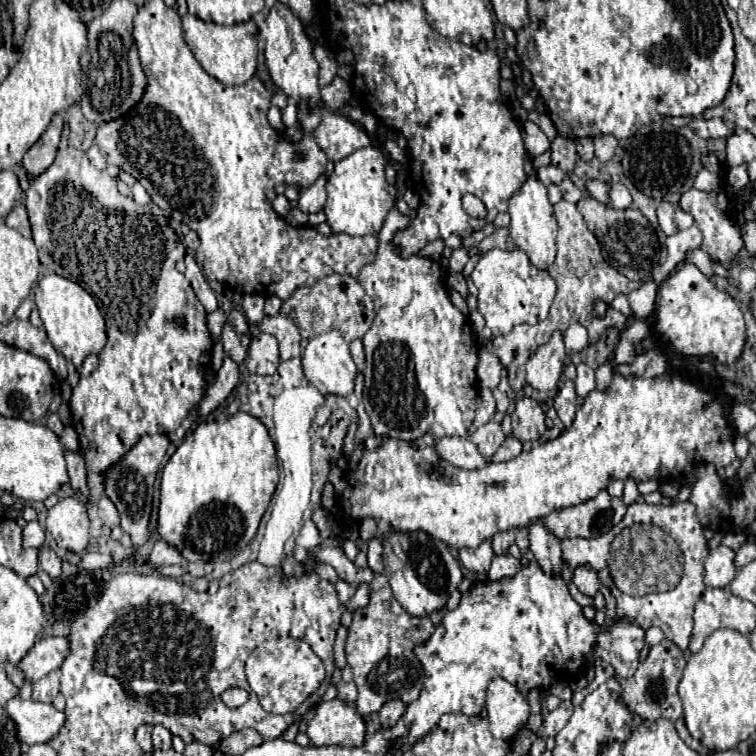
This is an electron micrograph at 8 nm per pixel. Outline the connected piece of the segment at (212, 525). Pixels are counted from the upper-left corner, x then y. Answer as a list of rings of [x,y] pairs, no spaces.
[[[237,412],[225,422],[203,422],[175,450],[161,472],[161,504],[159,504],[159,534],[189,560],[211,562],[219,556],[233,558],[243,550],[269,508],[279,480],[279,464],[273,440],[263,422],[247,412]]]

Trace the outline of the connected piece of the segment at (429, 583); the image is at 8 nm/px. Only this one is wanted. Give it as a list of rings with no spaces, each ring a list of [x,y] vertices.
[[[391,532],[383,538],[383,562],[385,576],[389,578],[395,600],[417,618],[427,618],[437,610],[443,610],[451,590],[457,590],[463,574],[459,562],[449,552],[447,544],[427,536],[425,532]]]

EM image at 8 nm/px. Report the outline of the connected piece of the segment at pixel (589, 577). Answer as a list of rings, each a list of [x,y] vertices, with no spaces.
[[[579,566],[573,574],[573,582],[581,594],[595,598],[597,590],[599,590],[599,580],[597,580],[597,574],[589,566]]]

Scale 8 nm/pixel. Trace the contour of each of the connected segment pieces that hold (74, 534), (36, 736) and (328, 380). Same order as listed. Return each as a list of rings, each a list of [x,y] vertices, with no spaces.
[[[65,496],[47,514],[47,530],[59,548],[81,552],[89,544],[89,516],[79,498]]]
[[[13,698],[5,704],[7,716],[15,724],[17,740],[25,746],[49,742],[63,726],[65,714],[55,710],[51,704],[39,704],[33,700]]]
[[[331,330],[325,334],[319,334],[315,338],[309,340],[309,344],[303,350],[303,372],[307,376],[307,380],[325,396],[327,394],[337,394],[337,396],[345,396],[353,390],[353,382],[355,382],[355,364],[351,360],[349,354],[349,344],[345,342],[345,338],[341,336],[339,330]]]

